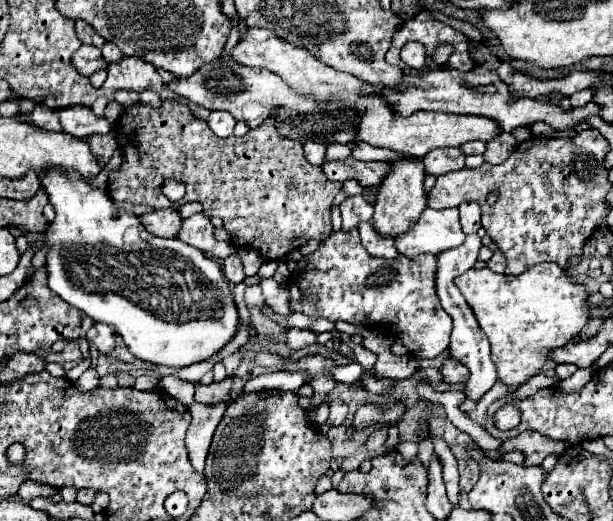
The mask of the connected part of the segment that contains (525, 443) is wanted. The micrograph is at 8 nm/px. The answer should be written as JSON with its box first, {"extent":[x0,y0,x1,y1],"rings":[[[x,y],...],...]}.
{"extent":[500,432,566,465],"rings":[[[526,432],[526,434],[518,434],[512,440],[506,440],[504,446],[500,448],[502,454],[514,452],[514,450],[520,450],[526,458],[536,458],[534,465],[540,465],[550,454],[556,454],[556,456],[564,454],[566,444],[554,442],[550,438],[542,438],[542,434],[538,432]]]}

